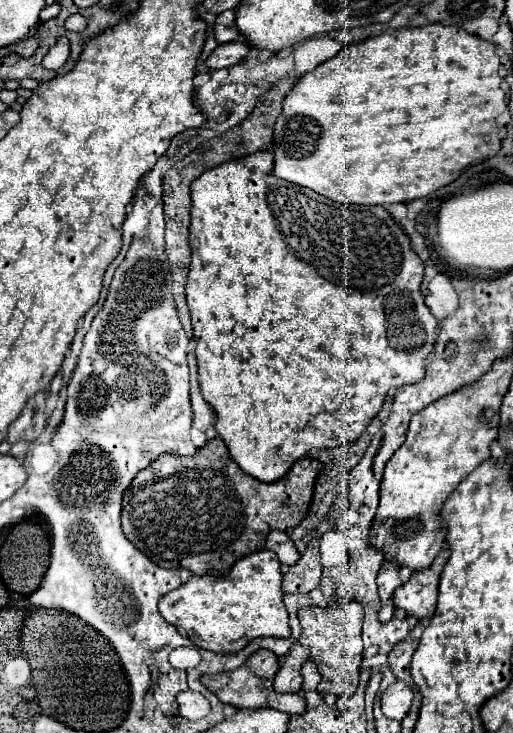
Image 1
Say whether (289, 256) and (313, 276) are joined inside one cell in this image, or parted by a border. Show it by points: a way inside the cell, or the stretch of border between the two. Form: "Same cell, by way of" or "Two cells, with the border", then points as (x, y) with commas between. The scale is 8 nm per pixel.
Same cell, by way of (301, 266)

